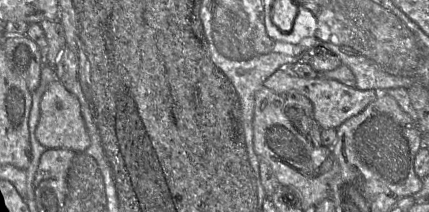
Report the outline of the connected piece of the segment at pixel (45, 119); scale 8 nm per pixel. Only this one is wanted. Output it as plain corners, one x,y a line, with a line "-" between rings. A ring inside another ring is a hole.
58,79
51,82
41,96
35,137
46,148
64,148
83,152
90,145
90,137
81,115
79,101

